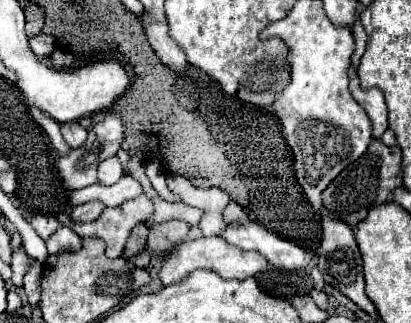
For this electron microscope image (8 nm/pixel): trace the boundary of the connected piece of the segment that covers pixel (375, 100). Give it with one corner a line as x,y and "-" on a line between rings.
353,66
349,68
349,76
351,76
351,94
353,98
365,108
365,112
369,114
371,122
373,122
373,138
375,140
381,140
383,132
389,128
389,122
387,122
387,106
385,106
385,100
383,100
383,94
379,90
361,90
359,86
359,78
353,70

